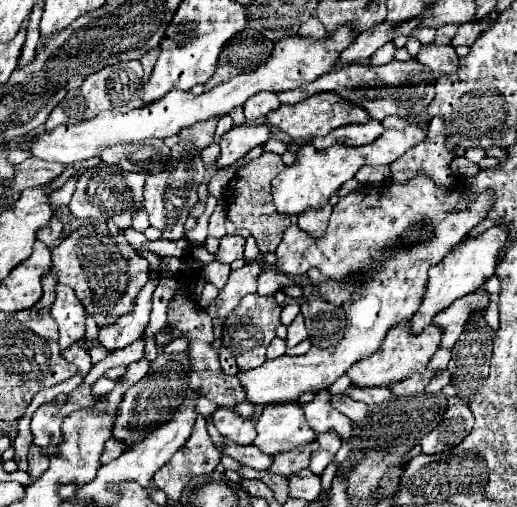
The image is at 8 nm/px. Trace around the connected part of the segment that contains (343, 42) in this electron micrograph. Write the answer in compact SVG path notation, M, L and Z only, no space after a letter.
M344 24L334 32L332 36L324 40L310 40L302 36L286 36L274 44L272 54L264 64L260 64L254 72L244 72L228 82L222 82L220 86L212 88L210 92L204 92L200 96L194 96L190 92L168 92L162 100L142 106L138 110L130 110L128 114L120 112L102 112L100 116L92 120L84 120L80 124L64 124L56 126L52 132L40 130L34 138L28 140L28 152L32 158L48 160L48 162L62 162L62 164L74 164L92 156L98 156L98 152L106 144L118 144L118 142L144 142L146 138L166 138L180 132L182 126L192 126L194 122L208 120L218 114L228 114L236 106L244 106L248 96L254 96L264 90L272 92L284 92L284 90L296 90L306 82L312 82L324 74L328 74L342 54L352 42L354 42L354 26Z

